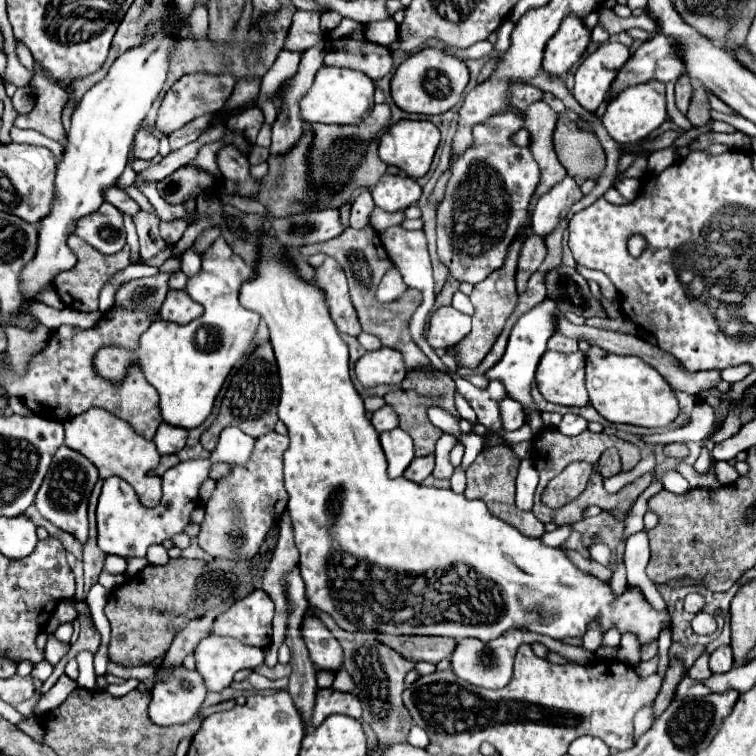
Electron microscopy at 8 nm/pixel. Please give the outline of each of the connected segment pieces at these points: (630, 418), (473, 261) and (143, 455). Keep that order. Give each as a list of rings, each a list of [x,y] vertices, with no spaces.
[[[591,346],[587,354],[587,392],[593,408],[609,422],[645,428],[669,426],[679,414],[679,402],[665,378],[637,356],[617,356]]]
[[[507,110],[487,120],[485,124],[477,124],[473,128],[475,144],[467,152],[463,152],[453,164],[453,176],[447,184],[445,200],[437,210],[437,252],[459,282],[477,284],[485,280],[493,270],[501,268],[509,244],[527,220],[529,200],[539,182],[539,166],[533,160],[529,148],[519,148],[509,142],[509,136],[521,126],[523,118],[519,118],[519,112],[515,110]]]
[[[91,408],[79,416],[73,416],[71,420],[63,422],[65,426],[65,446],[81,452],[87,456],[99,470],[99,476],[105,480],[109,476],[119,476],[127,480],[143,506],[157,506],[161,500],[161,478],[157,474],[151,474],[153,468],[159,466],[159,452],[155,448],[155,442],[143,440],[143,436],[135,436],[135,430],[129,424],[123,424],[123,420],[111,416],[111,412],[103,408]]]

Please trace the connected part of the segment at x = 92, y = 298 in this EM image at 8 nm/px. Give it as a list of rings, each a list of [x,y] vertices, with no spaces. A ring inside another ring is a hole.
[[[71,234],[67,238],[67,246],[71,248],[71,252],[75,252],[77,256],[77,264],[75,268],[71,270],[65,270],[65,272],[59,272],[53,280],[53,286],[55,286],[55,292],[59,294],[61,302],[67,306],[67,308],[73,308],[73,310],[83,310],[83,312],[95,312],[99,310],[99,294],[101,294],[101,288],[121,270],[125,270],[131,262],[129,262],[129,246],[125,246],[121,252],[117,254],[101,254],[97,252],[95,248],[91,248],[87,242],[79,240],[75,234]]]

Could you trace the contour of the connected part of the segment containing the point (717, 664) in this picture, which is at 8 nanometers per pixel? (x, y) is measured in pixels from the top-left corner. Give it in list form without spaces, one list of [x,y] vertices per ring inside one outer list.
[[[721,646],[717,648],[711,658],[709,658],[709,666],[711,666],[711,672],[729,672],[733,668],[733,654],[731,654],[731,646]]]

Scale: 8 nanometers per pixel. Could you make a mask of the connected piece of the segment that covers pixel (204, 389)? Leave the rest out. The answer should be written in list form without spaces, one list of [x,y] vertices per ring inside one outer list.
[[[217,238],[205,252],[205,256],[201,256],[201,260],[201,272],[189,278],[185,288],[205,308],[201,318],[185,326],[155,320],[143,332],[137,354],[113,346],[99,350],[95,356],[97,374],[111,382],[121,382],[121,376],[127,366],[139,362],[147,382],[153,384],[159,392],[163,420],[167,424],[181,426],[187,430],[201,426],[209,418],[225,378],[235,368],[235,364],[243,362],[251,354],[251,342],[259,326],[259,316],[255,312],[245,310],[237,300],[241,282],[253,274],[251,268],[243,262],[243,258],[233,254],[233,250],[223,238]]]

